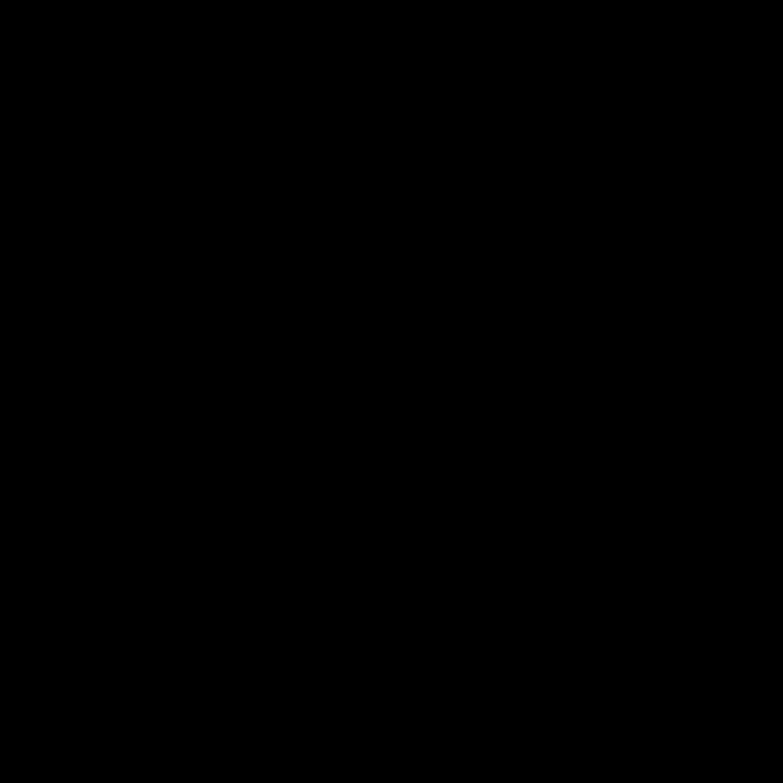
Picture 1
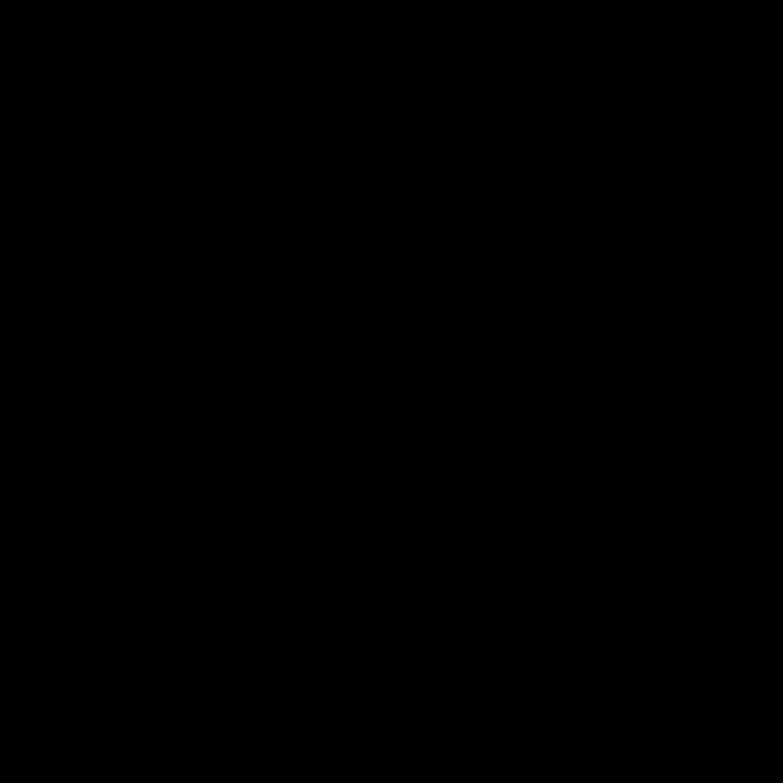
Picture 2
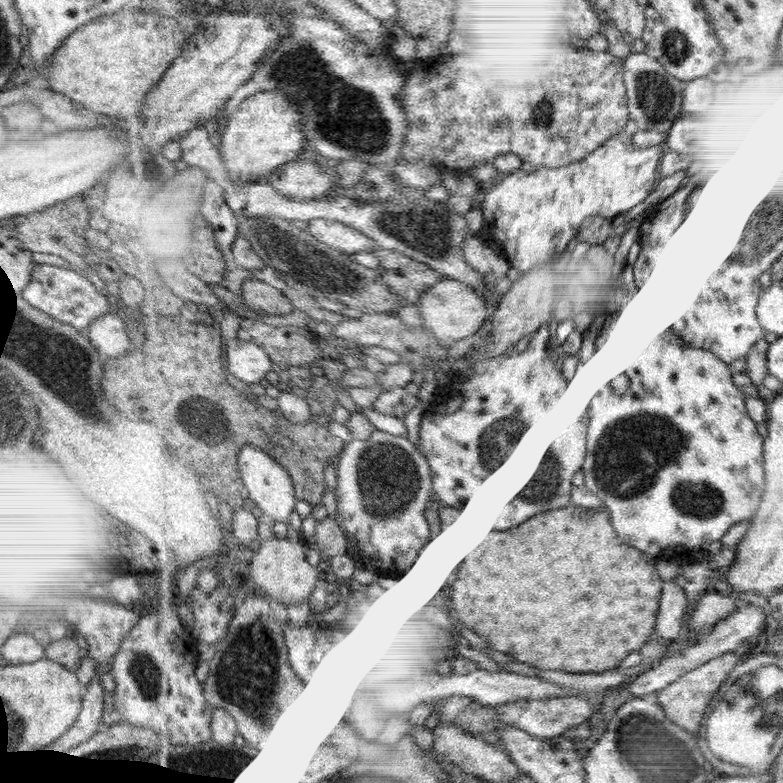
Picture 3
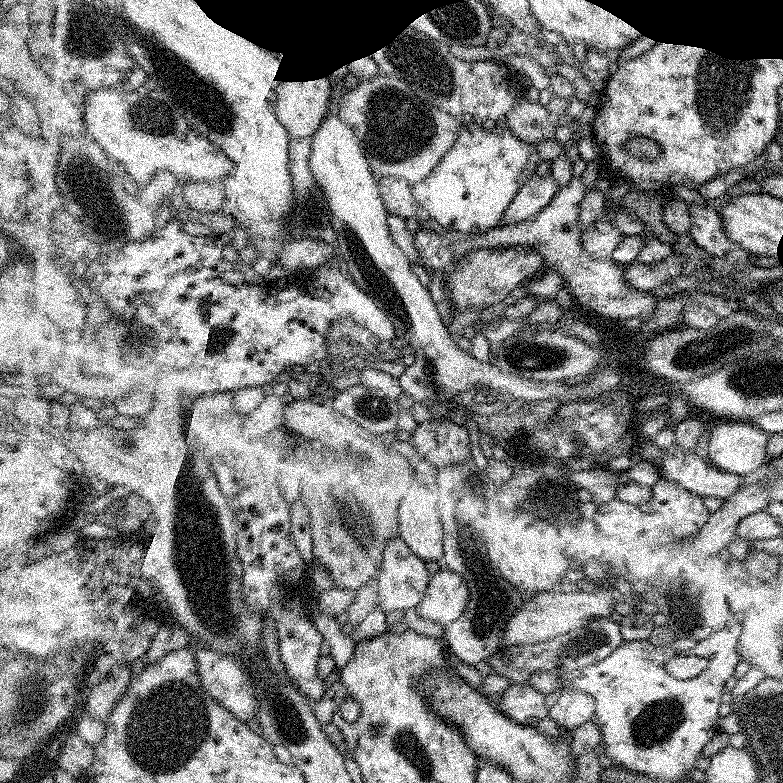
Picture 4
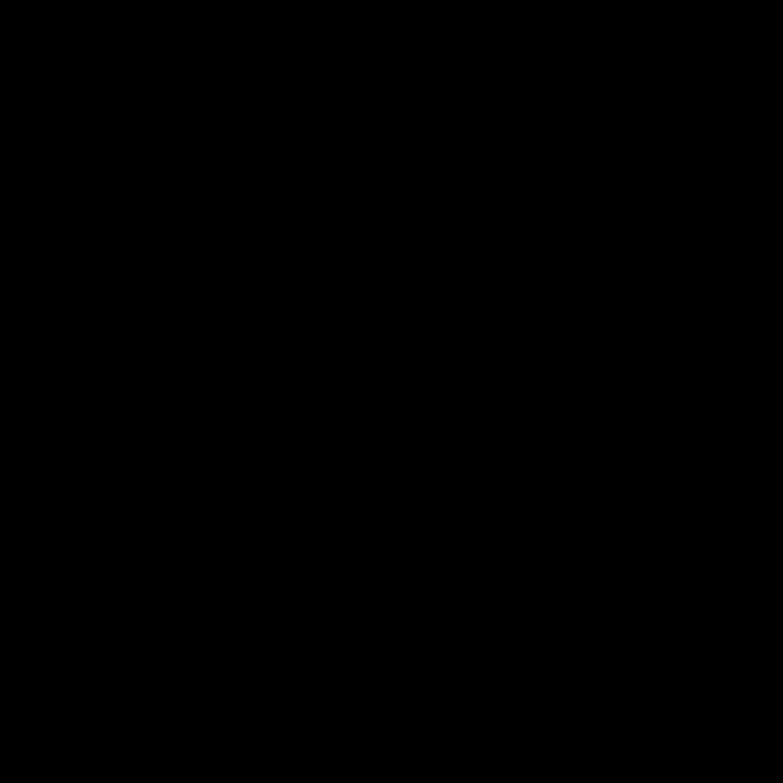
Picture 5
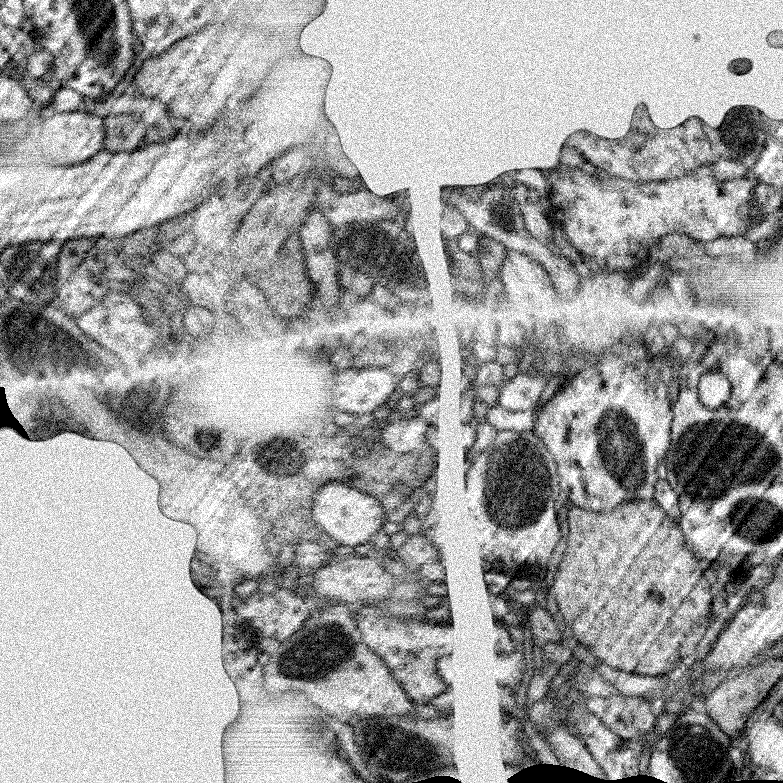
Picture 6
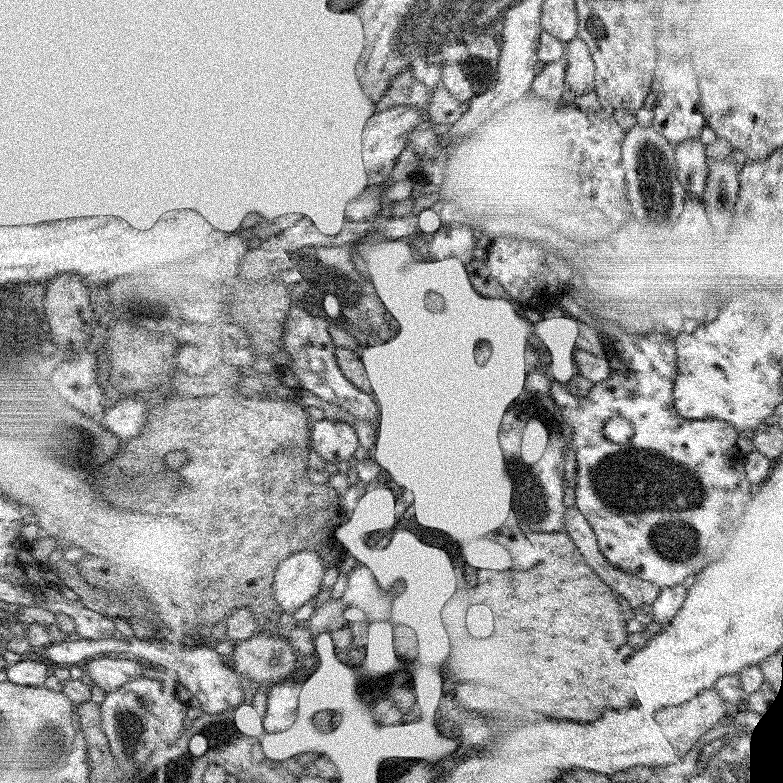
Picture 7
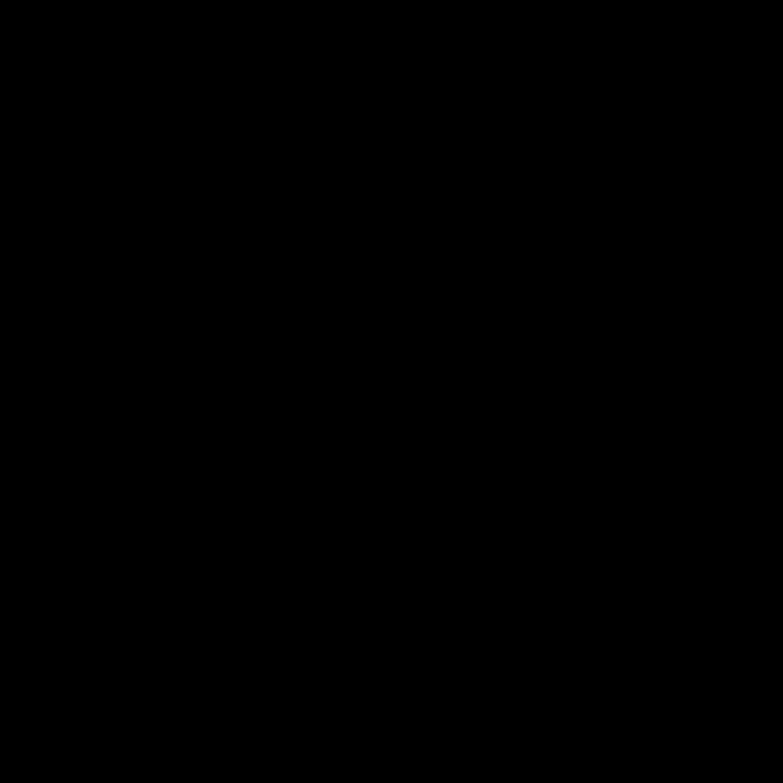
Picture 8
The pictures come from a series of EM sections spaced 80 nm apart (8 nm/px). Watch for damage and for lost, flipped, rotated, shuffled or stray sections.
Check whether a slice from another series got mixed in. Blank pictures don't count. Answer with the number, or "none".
4

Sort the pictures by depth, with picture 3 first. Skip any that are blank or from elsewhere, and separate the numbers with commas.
3, 6, 7

